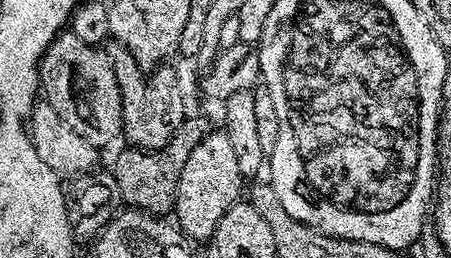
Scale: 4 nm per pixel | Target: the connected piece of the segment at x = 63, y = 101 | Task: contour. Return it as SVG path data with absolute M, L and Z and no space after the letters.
M62 31L41 58L41 69L73 69L73 86L69 93L63 86L57 85L47 94L47 100L63 120L75 127L75 132L87 139L87 143L104 147L122 136L121 92L115 71L111 71L111 59L104 48L83 43L83 39L79 39L79 35L72 31Z

